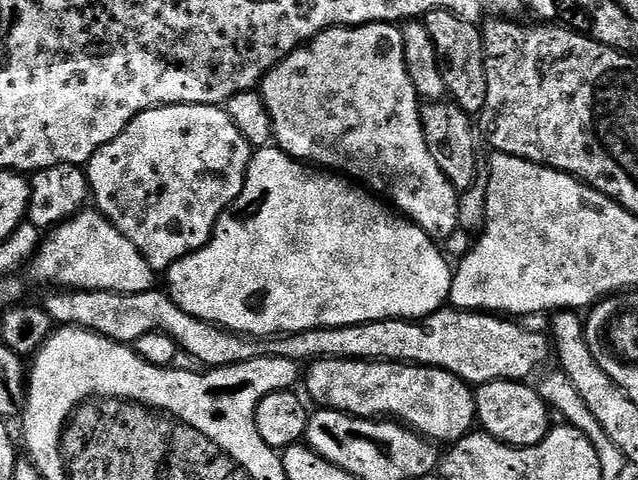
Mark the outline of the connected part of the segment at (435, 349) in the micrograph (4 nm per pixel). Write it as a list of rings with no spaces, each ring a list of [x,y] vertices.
[[[52,290],[42,307],[48,311],[53,325],[69,328],[85,328],[99,336],[117,340],[119,344],[135,345],[142,334],[170,334],[174,342],[180,347],[186,357],[193,356],[197,365],[205,369],[225,368],[242,362],[250,362],[259,356],[277,356],[290,358],[297,362],[311,362],[313,360],[389,360],[391,364],[419,364],[421,368],[441,368],[458,378],[462,378],[469,386],[489,384],[495,380],[531,381],[532,375],[550,360],[550,340],[540,332],[527,332],[519,328],[517,321],[505,318],[499,314],[485,314],[482,312],[461,312],[459,308],[445,306],[439,312],[431,312],[421,320],[375,320],[369,324],[355,324],[354,326],[338,326],[337,328],[315,328],[292,332],[288,336],[273,336],[268,339],[249,338],[241,336],[239,332],[231,332],[228,328],[219,328],[216,324],[206,322],[202,318],[194,318],[182,310],[164,290],[150,292],[99,292],[98,290]]]

